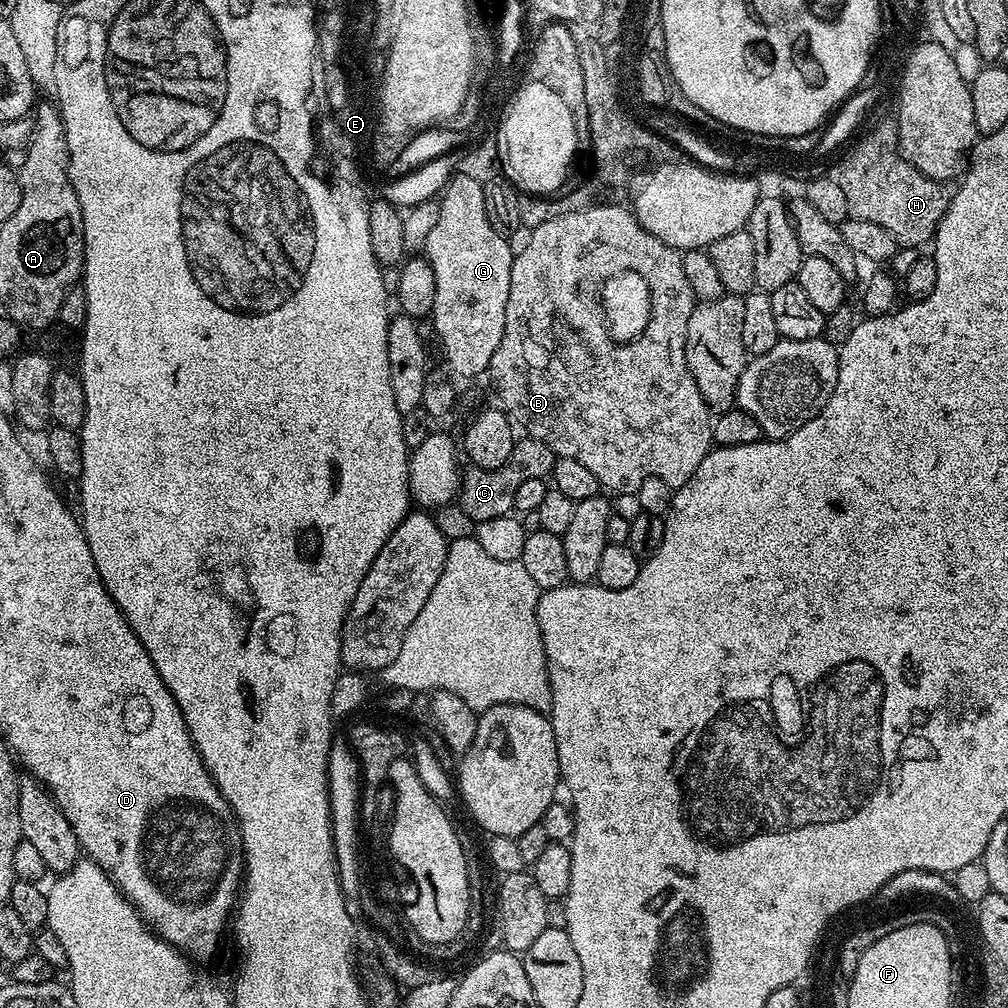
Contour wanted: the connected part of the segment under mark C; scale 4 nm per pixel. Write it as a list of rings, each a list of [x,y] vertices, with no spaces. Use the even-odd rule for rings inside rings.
[[[525,435],[523,439],[517,439],[513,443],[508,463],[502,467],[486,470],[468,466],[463,469],[458,507],[474,522],[509,515],[514,509],[514,493],[517,492],[518,486],[522,486],[522,482],[526,482],[526,478],[544,480],[551,477],[552,468],[556,465],[556,453],[550,450],[550,446],[546,446],[546,442],[535,440],[533,436]]]

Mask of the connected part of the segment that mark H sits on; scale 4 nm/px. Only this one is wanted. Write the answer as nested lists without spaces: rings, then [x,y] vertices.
[[[895,127],[876,128],[869,136],[864,136],[856,144],[856,149],[840,164],[838,179],[842,191],[846,193],[846,206],[849,217],[862,222],[874,222],[882,226],[894,239],[897,245],[906,248],[919,249],[928,240],[936,235],[936,228],[942,222],[942,218],[948,209],[950,192],[941,181],[931,180],[923,176],[914,165],[900,152],[900,146],[896,139]]]

